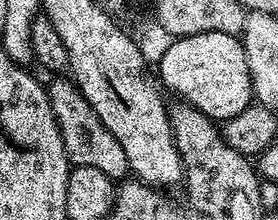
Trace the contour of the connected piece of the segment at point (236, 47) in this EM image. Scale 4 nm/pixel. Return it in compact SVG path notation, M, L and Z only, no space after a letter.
M207 31L190 37L178 37L161 57L159 81L166 90L178 93L178 98L193 105L214 122L224 123L254 100L253 84L247 67L247 55L240 36L219 31Z

